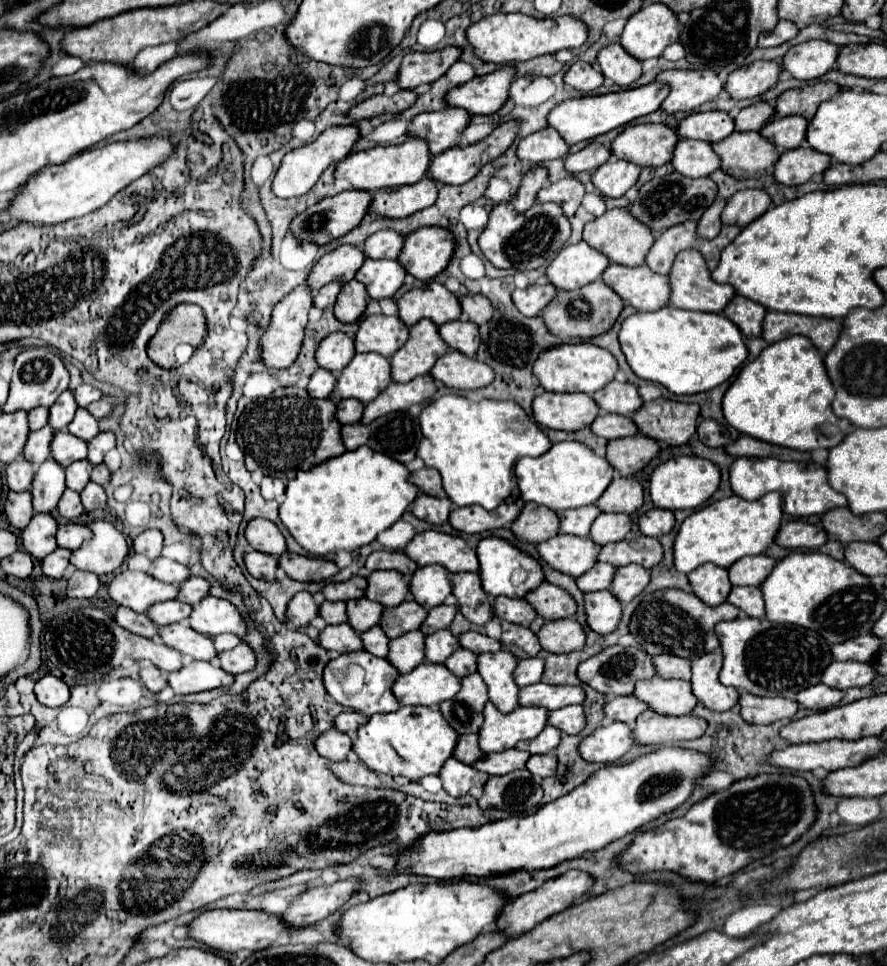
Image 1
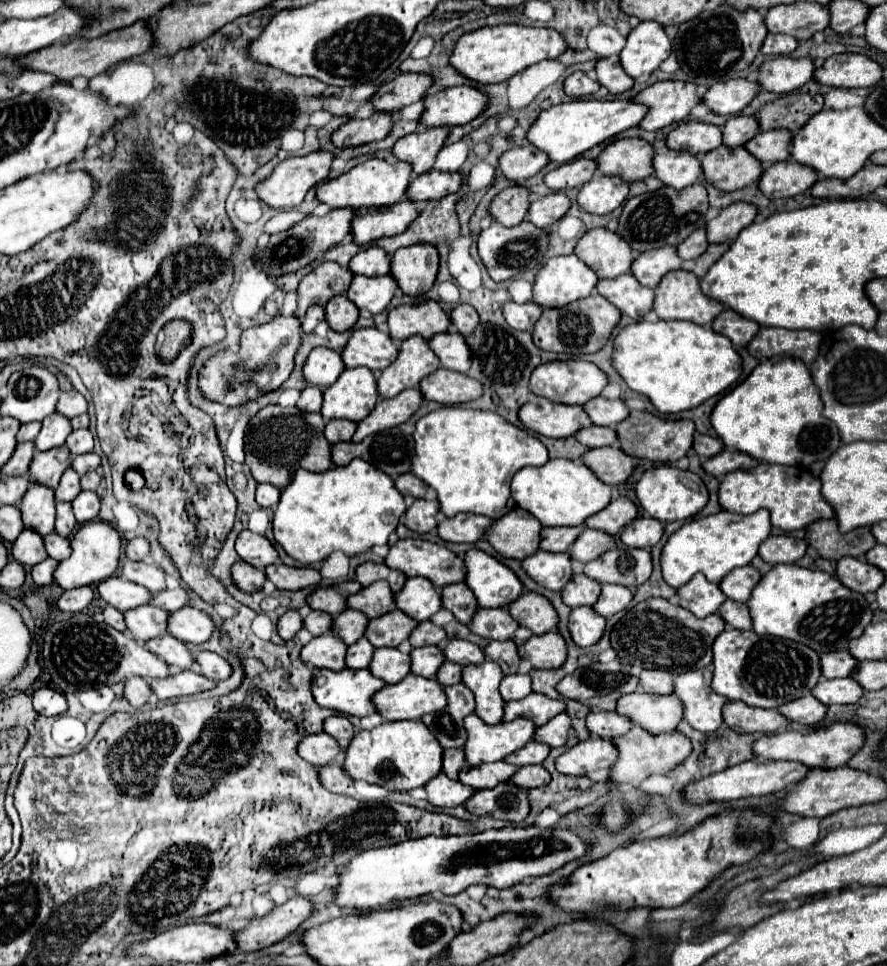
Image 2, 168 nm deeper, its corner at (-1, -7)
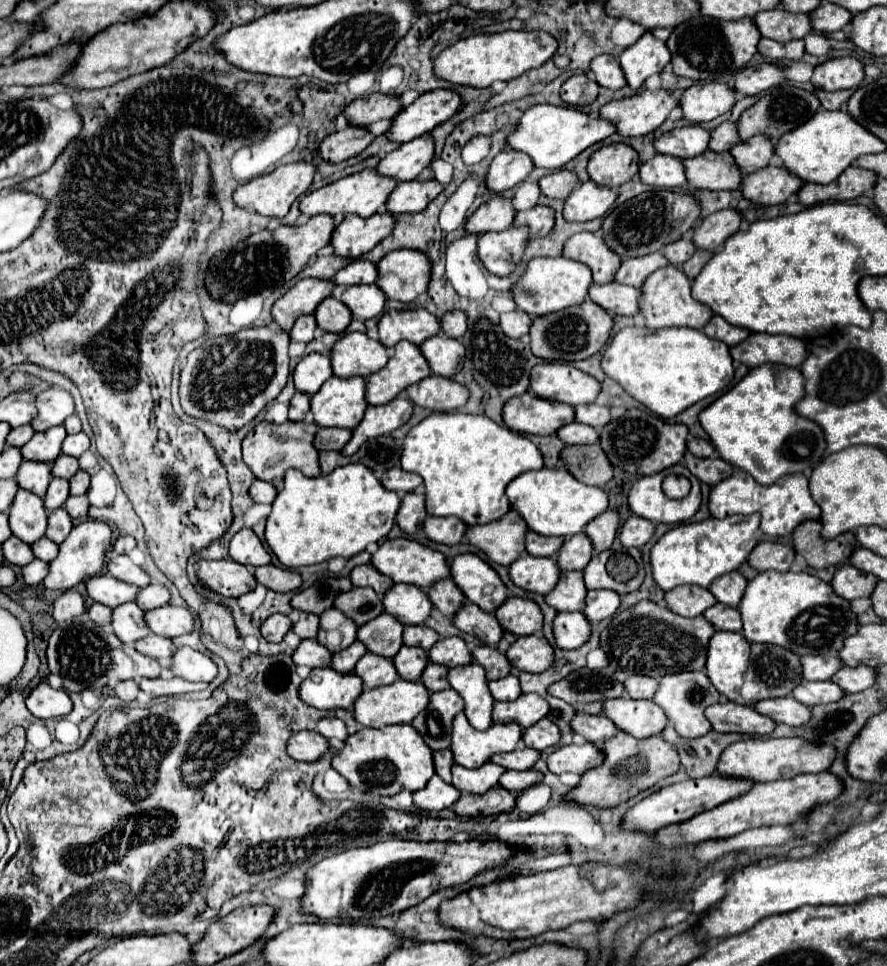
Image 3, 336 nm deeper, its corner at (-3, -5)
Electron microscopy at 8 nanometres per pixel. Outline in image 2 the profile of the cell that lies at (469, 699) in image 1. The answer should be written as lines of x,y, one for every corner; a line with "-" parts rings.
463,683
447,687
445,693
447,693
447,707
443,711
425,715
423,723
435,733
443,749
463,747
467,741
463,719
475,713
475,695

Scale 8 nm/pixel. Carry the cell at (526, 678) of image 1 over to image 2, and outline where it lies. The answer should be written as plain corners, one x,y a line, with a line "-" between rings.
515,673
515,675
507,675
503,681
501,681
501,697
505,701
513,701
513,699
523,699
527,697
533,689
531,689
531,675
521,675
521,673

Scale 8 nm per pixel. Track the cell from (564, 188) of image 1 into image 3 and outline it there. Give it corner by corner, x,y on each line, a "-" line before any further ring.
537,205
533,209
527,211
519,211
515,213
513,225
517,227
529,227
529,239
533,237
547,237
555,225
555,211
545,207
545,205

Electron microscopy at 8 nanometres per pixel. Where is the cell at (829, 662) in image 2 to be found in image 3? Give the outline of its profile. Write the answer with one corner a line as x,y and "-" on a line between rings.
829,655
801,657
801,679
827,681
839,671
839,667
841,667
841,661
837,661
837,657
829,657

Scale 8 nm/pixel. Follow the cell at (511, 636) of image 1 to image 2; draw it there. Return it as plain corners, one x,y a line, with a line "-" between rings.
489,641
485,647
487,659
493,659
501,665
503,675
517,673
521,657
519,657
519,647
513,641

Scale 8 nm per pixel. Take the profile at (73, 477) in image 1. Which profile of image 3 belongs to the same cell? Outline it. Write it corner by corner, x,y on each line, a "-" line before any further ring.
55,477
55,479
51,479
49,489
43,497
43,505
45,505
47,511
53,511
57,507
63,507
67,497
69,497
69,481

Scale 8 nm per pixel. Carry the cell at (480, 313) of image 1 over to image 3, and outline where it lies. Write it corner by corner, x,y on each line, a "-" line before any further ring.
449,311
441,319
441,331
447,337
453,337
453,339
461,339
463,337
465,325
467,325
467,317
461,311

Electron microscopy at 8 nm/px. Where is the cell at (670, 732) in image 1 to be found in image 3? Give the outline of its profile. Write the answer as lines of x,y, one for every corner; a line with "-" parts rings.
619,731
615,737
605,741
599,749
605,755
603,763
595,769
585,771
579,785
565,795
565,801
573,801
583,807
593,805
599,809
617,807
629,801
631,797
635,797
637,793
651,789
659,779
669,777
679,769
677,751
667,741
661,741
659,735
649,739
635,739
629,733

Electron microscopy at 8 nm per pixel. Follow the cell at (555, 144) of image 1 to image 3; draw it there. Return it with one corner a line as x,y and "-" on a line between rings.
511,149
501,151
489,165
485,185
491,193
503,193
521,183
531,173
531,169
533,163
529,161
529,157
525,157
525,153

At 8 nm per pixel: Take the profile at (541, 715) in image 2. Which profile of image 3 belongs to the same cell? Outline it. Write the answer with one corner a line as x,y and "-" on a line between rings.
535,693
519,695
515,701
509,703
495,703
493,705
493,723
517,723
523,729
535,725
543,719
549,711
549,705
543,697

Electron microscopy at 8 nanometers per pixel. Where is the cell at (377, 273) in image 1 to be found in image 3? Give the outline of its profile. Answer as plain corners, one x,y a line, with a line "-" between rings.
355,285
347,287
341,295
341,301
349,307
353,317
359,317
363,321
381,315
385,305
385,295
377,289
377,285

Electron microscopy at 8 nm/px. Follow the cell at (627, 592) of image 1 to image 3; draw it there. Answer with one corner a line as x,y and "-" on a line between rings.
605,589
589,591
585,597
583,615
591,625
595,625
607,617
613,617
615,611
619,609
619,603
621,603
621,597
613,591
605,591

